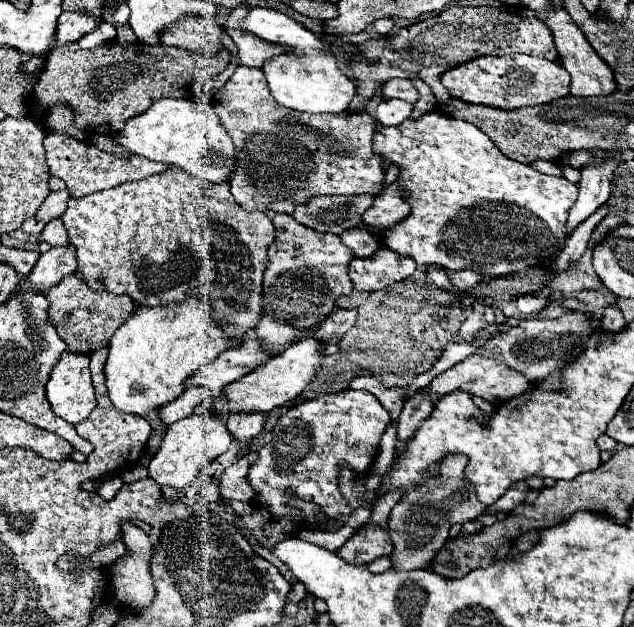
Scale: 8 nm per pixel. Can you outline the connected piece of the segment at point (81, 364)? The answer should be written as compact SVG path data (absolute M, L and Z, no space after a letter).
M61 353L57 365L51 371L51 377L45 385L47 389L47 401L53 409L55 415L63 417L69 423L79 423L89 417L89 413L95 409L95 391L91 385L91 373L89 373L89 357L87 355L71 355L71 353Z

